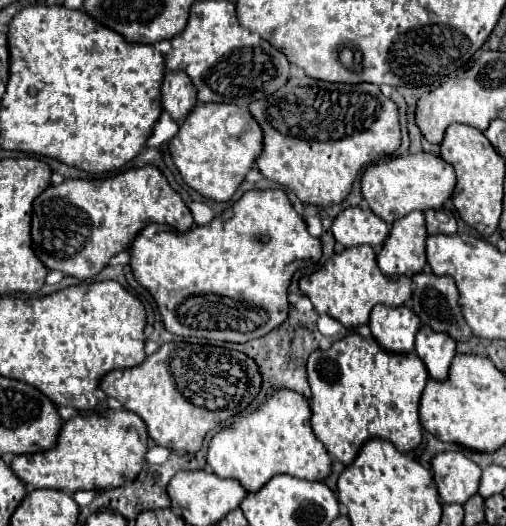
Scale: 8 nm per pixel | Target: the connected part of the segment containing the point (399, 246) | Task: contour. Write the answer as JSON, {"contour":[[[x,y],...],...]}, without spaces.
{"contour":[[[414,211],[394,223],[386,247],[378,253],[378,265],[384,275],[422,273],[426,267],[426,219],[422,211]]]}

